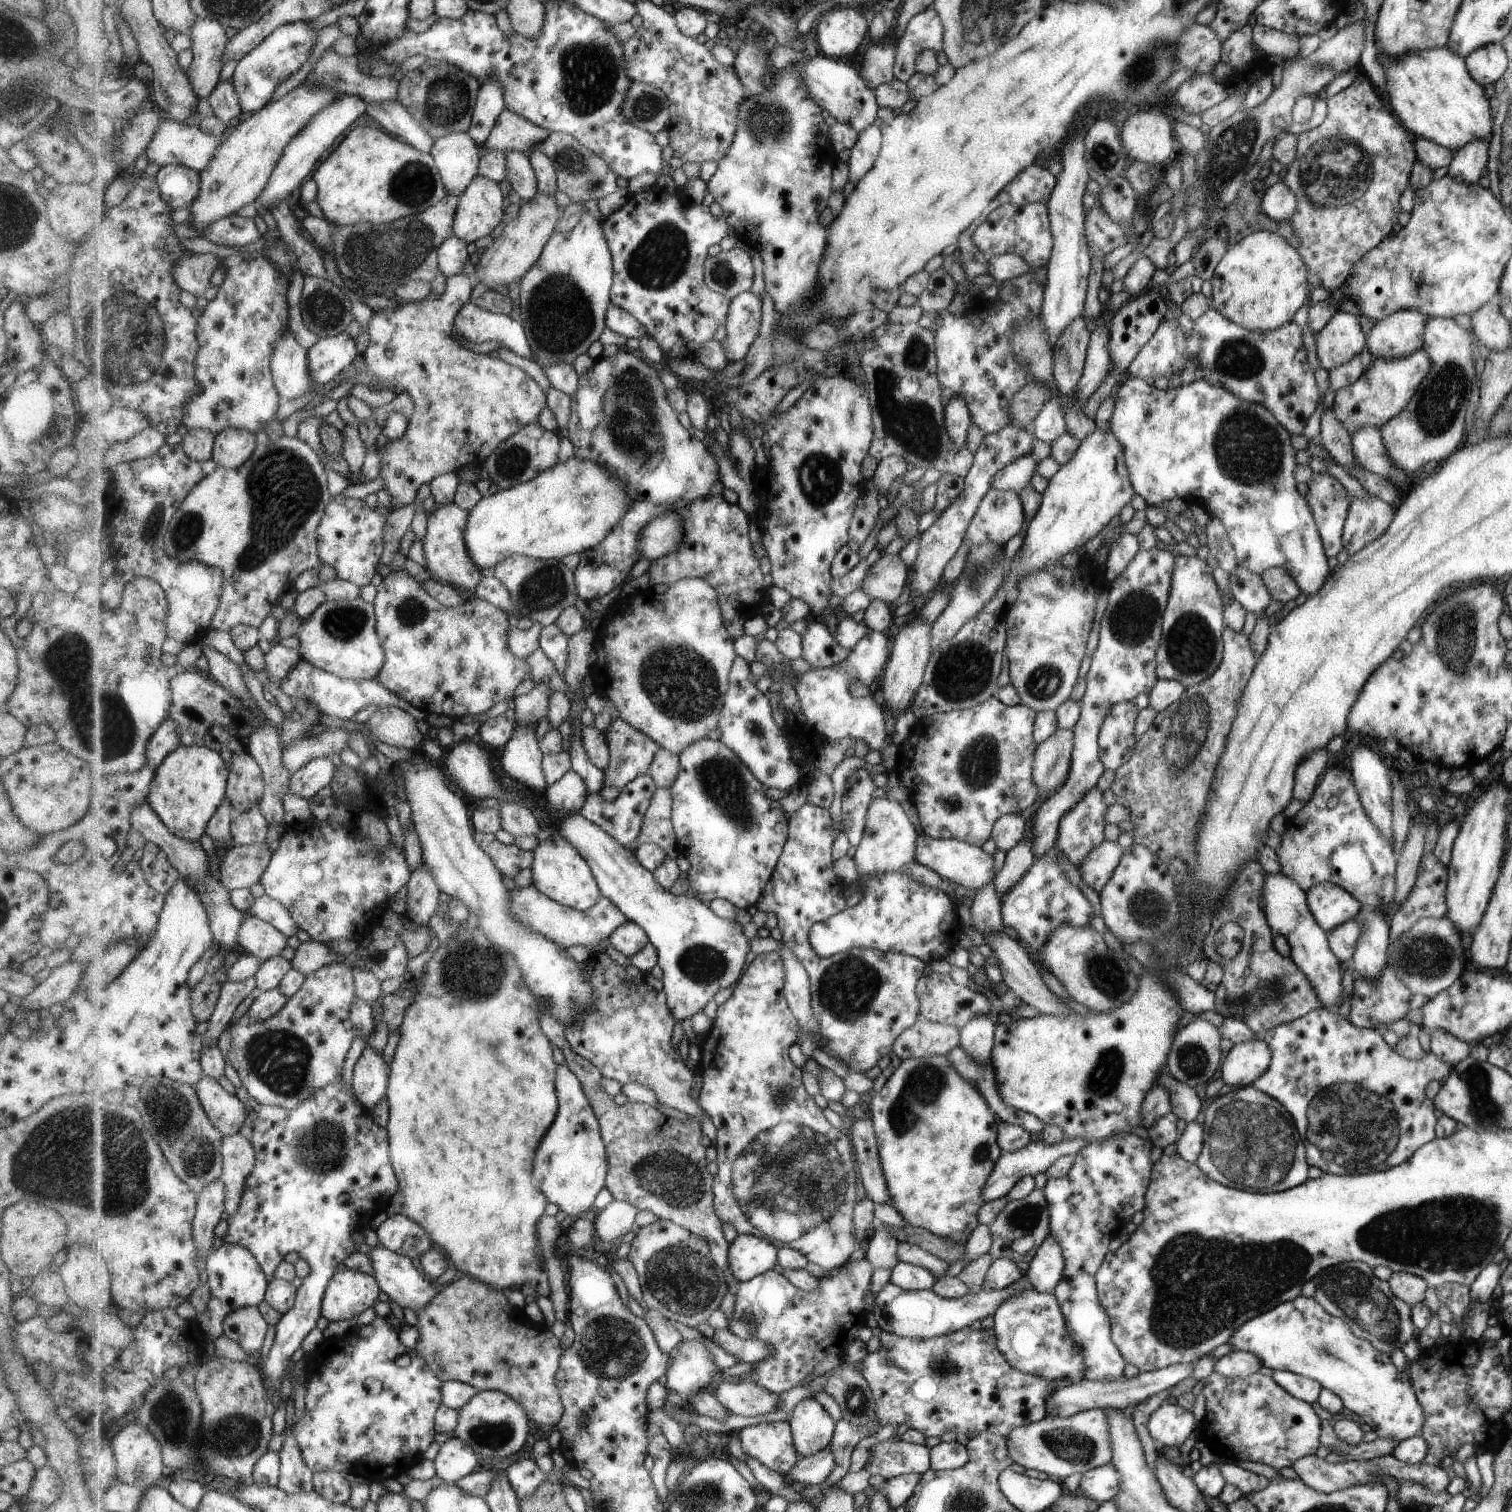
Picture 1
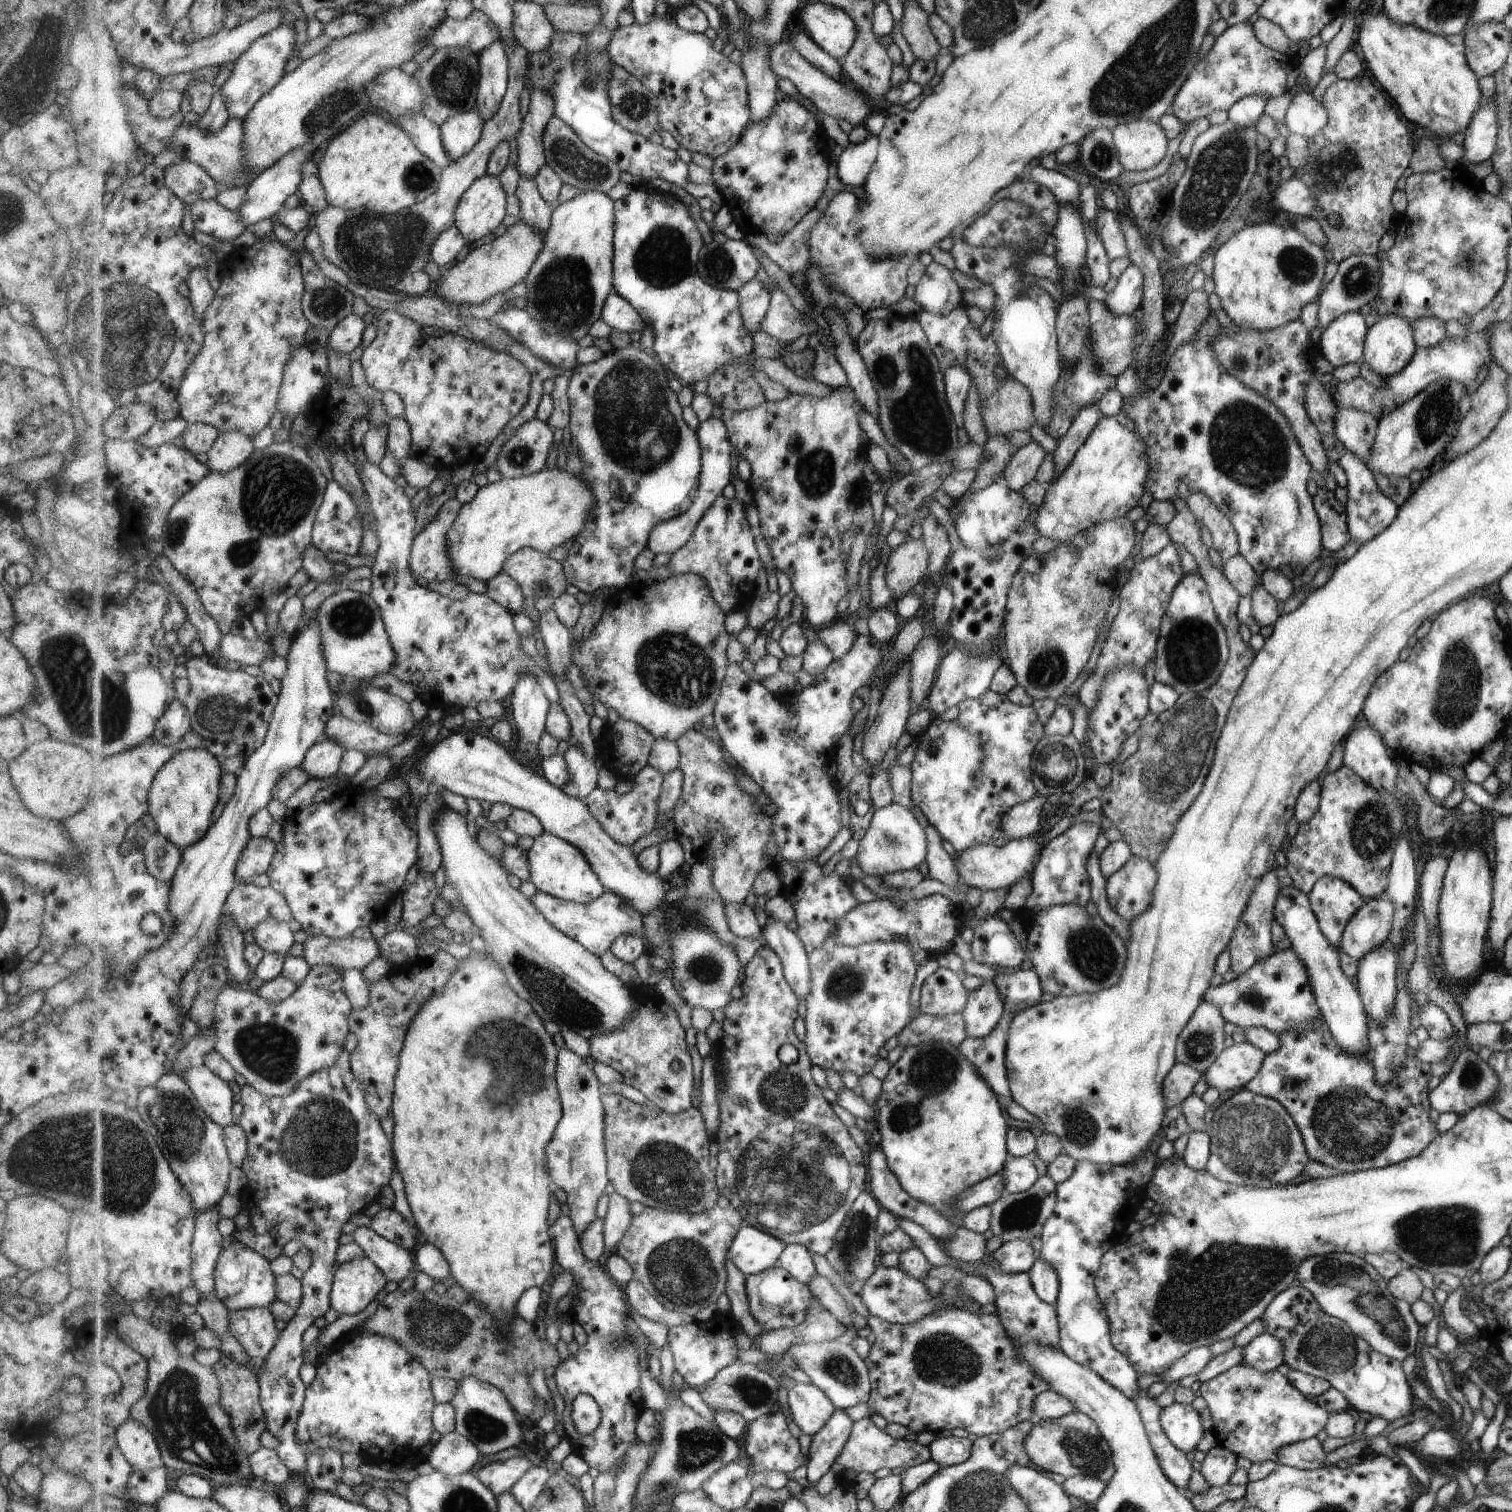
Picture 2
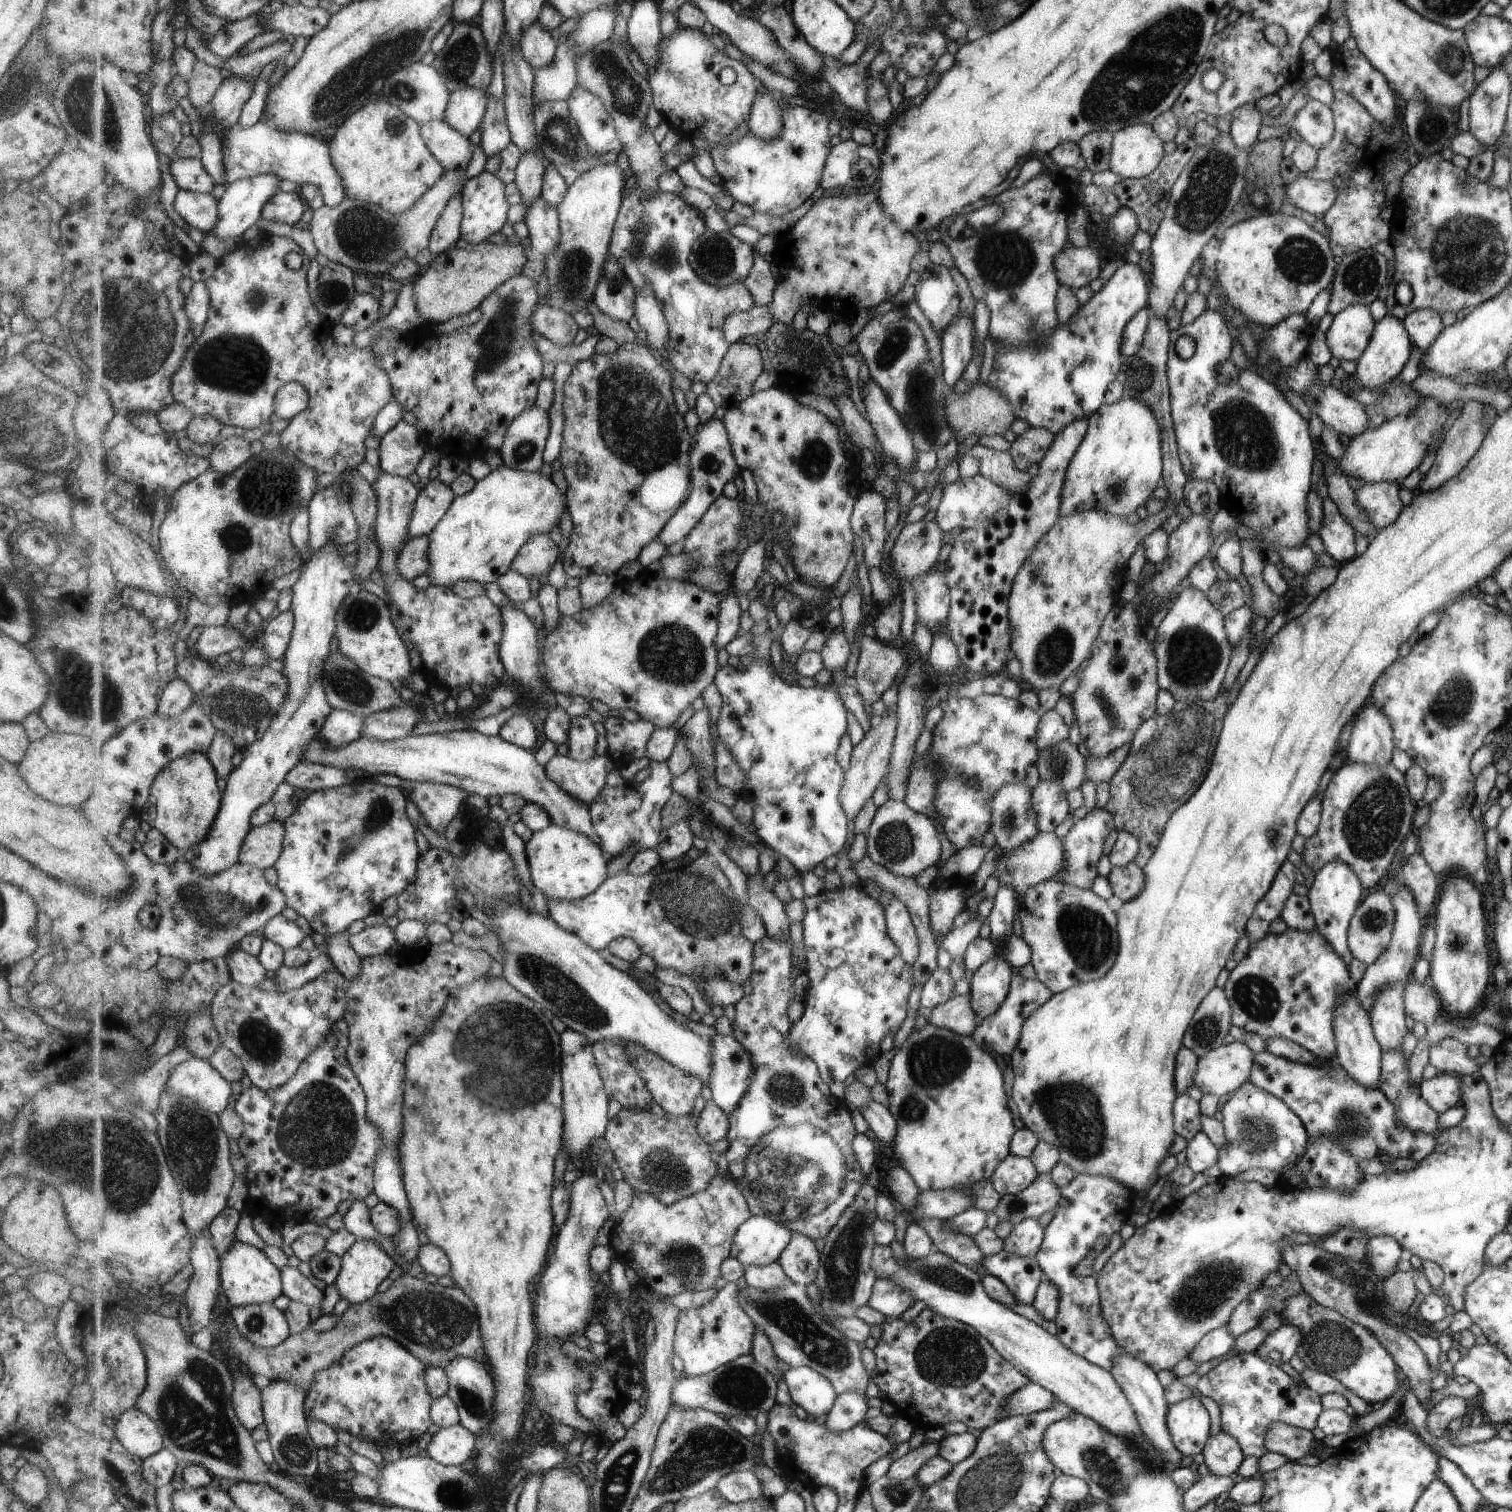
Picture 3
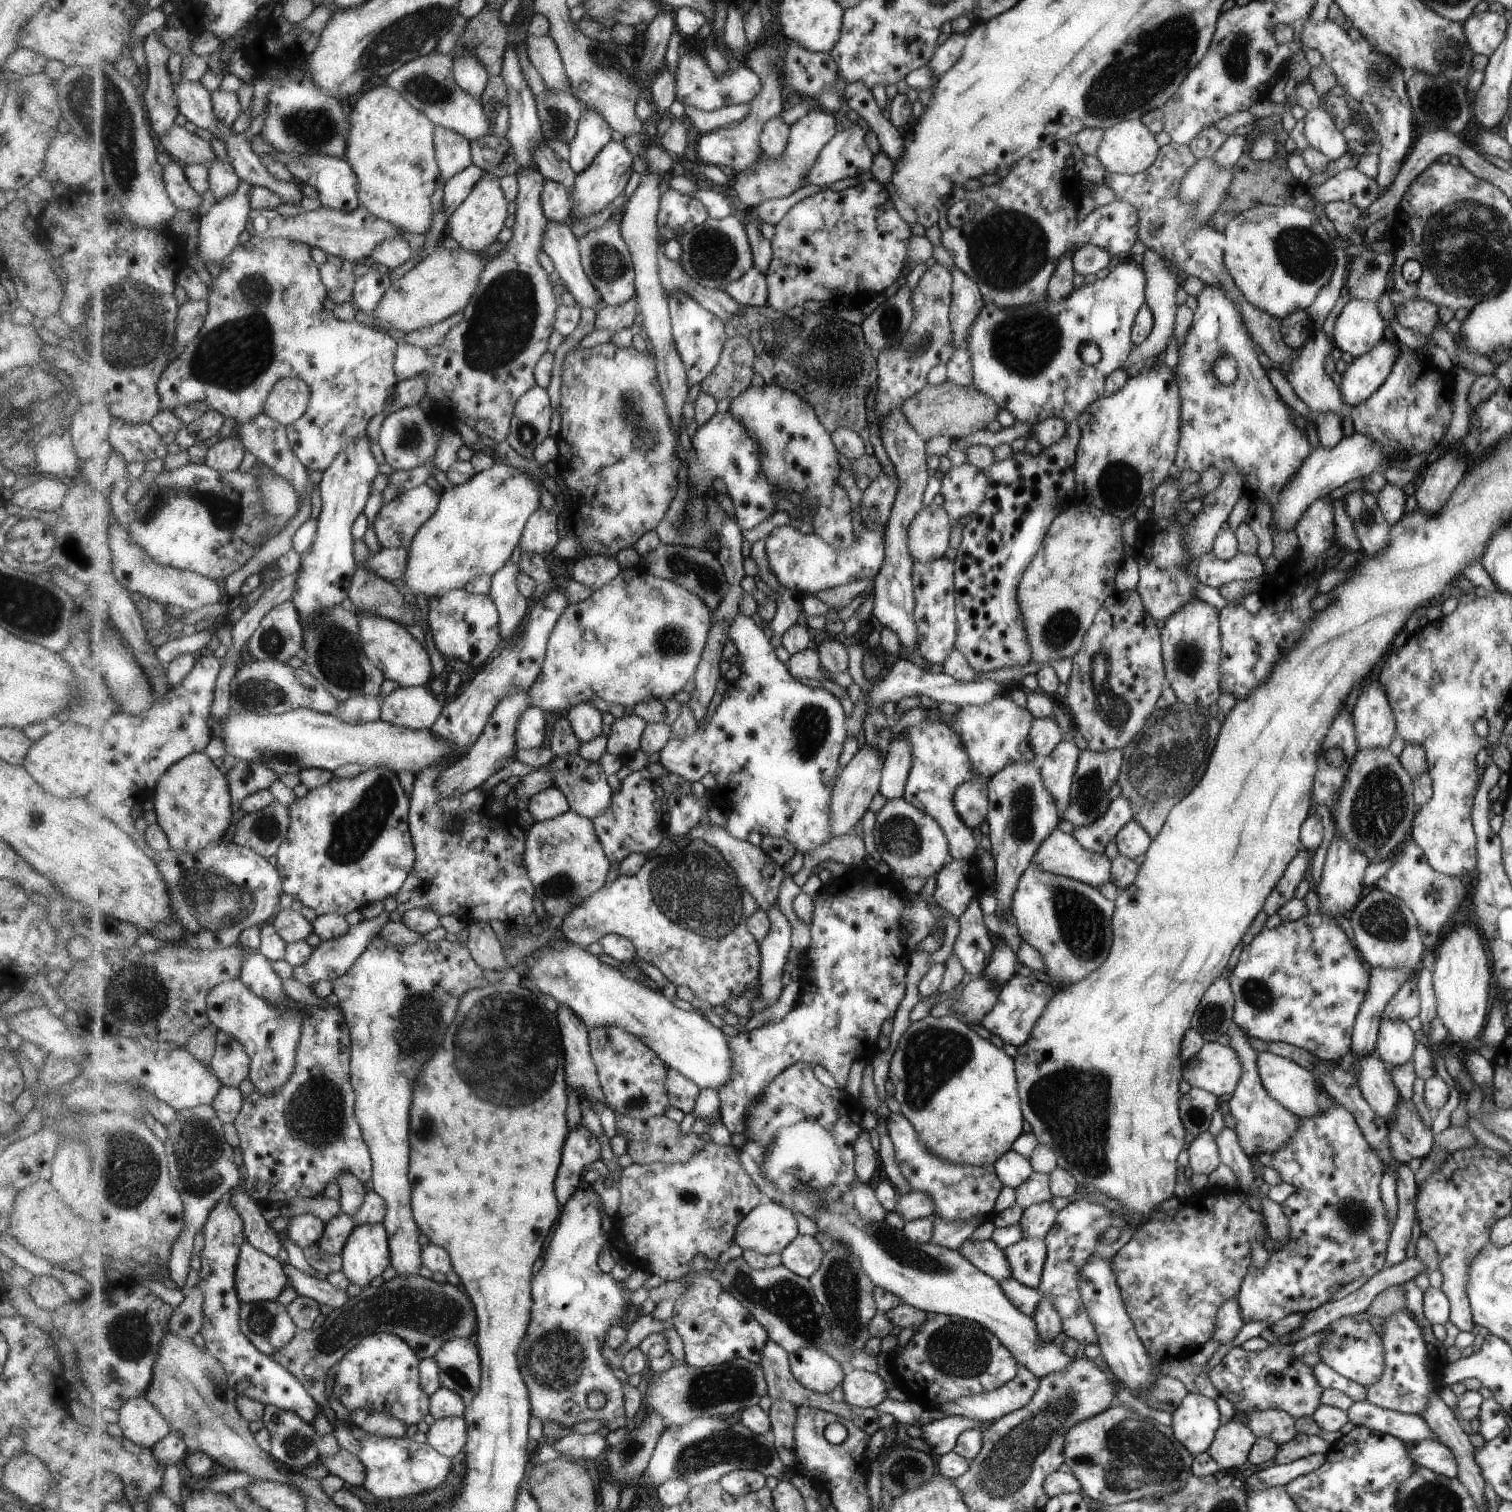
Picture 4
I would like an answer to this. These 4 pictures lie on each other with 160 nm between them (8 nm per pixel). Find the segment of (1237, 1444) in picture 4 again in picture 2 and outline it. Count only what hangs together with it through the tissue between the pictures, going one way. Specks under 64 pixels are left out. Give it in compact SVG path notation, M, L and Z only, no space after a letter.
M1217 1444L1205 1452L1201 1462L1199 1474L1203 1476L1209 1486L1221 1486L1229 1481L1231 1474L1236 1470L1237 1456Z

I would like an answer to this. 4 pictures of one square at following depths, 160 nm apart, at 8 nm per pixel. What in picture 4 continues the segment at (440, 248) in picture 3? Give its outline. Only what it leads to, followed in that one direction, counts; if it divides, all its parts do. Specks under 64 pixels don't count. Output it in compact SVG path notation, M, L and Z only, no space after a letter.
M471 164L469 168L463 170L463 172L446 182L442 204L443 208L445 208L445 214L447 214L449 218L451 214L465 202L467 196L471 194L471 190L475 188L475 184L477 184L481 178L484 178L485 174L486 172L481 166Z

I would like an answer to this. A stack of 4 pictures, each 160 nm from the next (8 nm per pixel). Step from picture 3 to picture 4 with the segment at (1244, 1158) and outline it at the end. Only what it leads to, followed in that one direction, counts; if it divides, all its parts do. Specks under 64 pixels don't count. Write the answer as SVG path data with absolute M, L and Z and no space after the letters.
M1233 1024L1233 1026L1229 1026L1229 1030L1225 1034L1230 1040L1229 1047L1236 1051L1237 1058L1241 1058L1241 1066L1243 1066L1240 1081L1237 1082L1237 1087L1233 1090L1227 1107L1224 1109L1235 1119L1233 1131L1237 1134L1239 1146L1249 1158L1258 1157L1261 1152L1275 1152L1291 1138L1291 1134L1297 1128L1299 1118L1287 1111L1277 1100L1269 1098L1268 1092L1263 1089L1257 1073L1257 1052L1247 1044L1249 1036L1245 1030L1241 1030L1239 1026Z

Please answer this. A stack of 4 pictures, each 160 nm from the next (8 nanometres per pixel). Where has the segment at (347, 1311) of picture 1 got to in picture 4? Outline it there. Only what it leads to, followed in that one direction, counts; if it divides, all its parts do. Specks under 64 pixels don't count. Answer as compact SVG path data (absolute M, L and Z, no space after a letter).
M383 1222L356 1226L342 1253L344 1274L363 1290L391 1267L388 1231Z

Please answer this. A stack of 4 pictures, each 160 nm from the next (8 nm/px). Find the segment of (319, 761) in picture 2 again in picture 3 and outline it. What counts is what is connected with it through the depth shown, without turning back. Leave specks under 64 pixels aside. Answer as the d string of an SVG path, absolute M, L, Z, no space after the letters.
M335 708L332 714L329 714L325 726L321 728L321 740L329 742L331 746L345 746L361 738L363 726L365 726L367 716L361 716L351 710L339 710Z

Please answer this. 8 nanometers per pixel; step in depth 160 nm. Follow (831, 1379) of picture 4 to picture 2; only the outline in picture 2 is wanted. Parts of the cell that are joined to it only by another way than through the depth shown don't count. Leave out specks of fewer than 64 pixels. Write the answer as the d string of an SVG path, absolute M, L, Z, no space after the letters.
M795 1382L787 1396L795 1430L809 1434L812 1438L838 1410L833 1400L812 1382Z

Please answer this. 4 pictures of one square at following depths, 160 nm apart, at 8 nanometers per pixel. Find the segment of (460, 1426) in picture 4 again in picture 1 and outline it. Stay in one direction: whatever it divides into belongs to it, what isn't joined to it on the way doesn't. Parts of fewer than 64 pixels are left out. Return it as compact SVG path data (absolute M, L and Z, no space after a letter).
M453 1436L442 1444L434 1460L438 1477L449 1483L461 1481L480 1463L475 1454L467 1442Z

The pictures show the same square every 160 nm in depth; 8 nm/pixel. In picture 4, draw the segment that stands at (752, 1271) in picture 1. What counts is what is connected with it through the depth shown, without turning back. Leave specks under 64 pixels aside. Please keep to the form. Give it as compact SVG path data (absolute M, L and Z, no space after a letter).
M766 1199L737 1228L736 1243L745 1250L769 1255L783 1250L799 1235L795 1212L779 1202Z

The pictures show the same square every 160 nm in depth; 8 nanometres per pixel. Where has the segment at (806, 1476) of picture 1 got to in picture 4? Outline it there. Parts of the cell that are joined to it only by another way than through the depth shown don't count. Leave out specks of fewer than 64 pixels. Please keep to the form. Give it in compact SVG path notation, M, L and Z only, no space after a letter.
M862 1369L847 1372L842 1389L845 1403L863 1409L876 1409L893 1394L897 1394L896 1391L887 1391L887 1384L879 1374Z

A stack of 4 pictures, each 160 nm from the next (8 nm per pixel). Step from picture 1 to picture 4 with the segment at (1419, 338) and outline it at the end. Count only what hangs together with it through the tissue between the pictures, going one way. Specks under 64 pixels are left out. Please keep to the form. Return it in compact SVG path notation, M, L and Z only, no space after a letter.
M1387 338L1347 365L1338 388L1349 409L1365 401L1384 385L1397 358L1398 348Z

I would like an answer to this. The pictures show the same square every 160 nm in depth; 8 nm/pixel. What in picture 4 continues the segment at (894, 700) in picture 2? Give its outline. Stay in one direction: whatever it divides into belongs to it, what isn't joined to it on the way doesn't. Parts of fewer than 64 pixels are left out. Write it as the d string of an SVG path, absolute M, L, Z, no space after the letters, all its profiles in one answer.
M869 744L863 745L857 751L855 756L845 766L840 777L837 778L835 790L833 790L833 799L831 802L831 834L835 837L851 834L851 830L857 822L861 822L865 814L870 810L873 800L880 793L881 774L883 773L884 760Z

